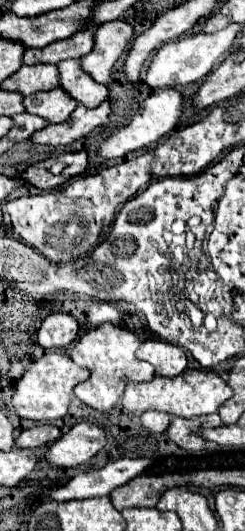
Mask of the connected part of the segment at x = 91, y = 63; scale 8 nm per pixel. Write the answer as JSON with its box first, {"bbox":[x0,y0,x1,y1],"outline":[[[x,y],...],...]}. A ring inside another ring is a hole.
{"bbox":[81,19,135,83],"outline":[[[115,19],[101,23],[95,31],[95,49],[81,59],[83,71],[87,71],[97,83],[109,83],[113,75],[113,65],[123,55],[133,37],[135,27],[127,21]]]}

